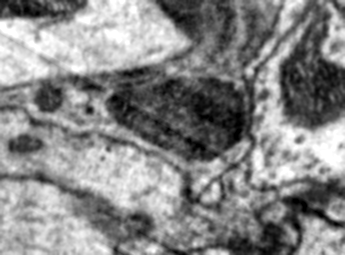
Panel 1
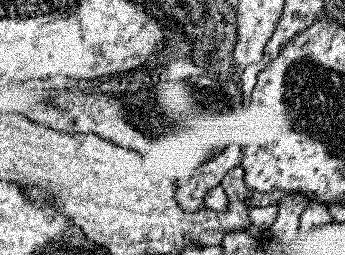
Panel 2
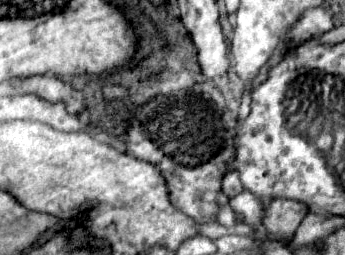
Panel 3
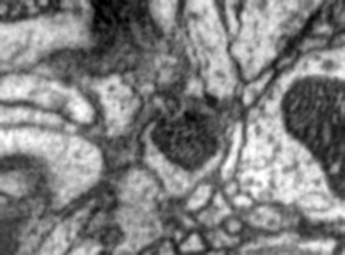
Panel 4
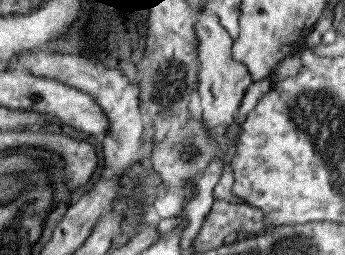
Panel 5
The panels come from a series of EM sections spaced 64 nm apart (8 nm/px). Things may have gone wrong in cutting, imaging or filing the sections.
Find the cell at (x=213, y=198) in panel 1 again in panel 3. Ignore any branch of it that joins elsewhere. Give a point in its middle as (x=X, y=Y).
(x=226, y=215)

